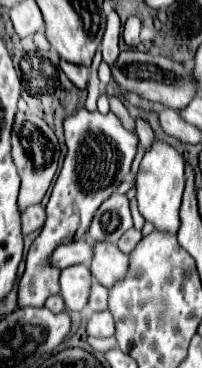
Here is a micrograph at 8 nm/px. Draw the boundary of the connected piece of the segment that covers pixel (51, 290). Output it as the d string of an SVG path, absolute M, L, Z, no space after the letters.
M86 107L66 117L64 139L68 153L46 207L46 225L34 239L26 257L26 271L20 279L18 289L20 307L42 307L50 295L60 293L60 269L50 263L52 251L58 245L72 243L78 229L90 227L96 209L108 199L108 195L116 193L118 185L130 173L138 149L138 135L134 131L128 131L122 121L112 115L112 111L102 115L100 111L88 111Z

